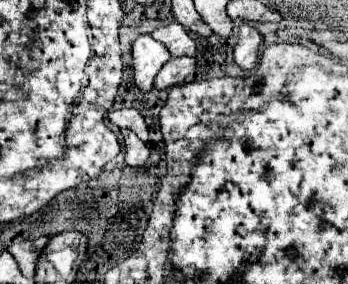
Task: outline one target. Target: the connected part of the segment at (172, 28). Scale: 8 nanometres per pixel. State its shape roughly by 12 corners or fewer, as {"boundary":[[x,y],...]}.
{"boundary":[[178,22],[160,26],[152,36],[172,56],[194,56],[196,46]]}

